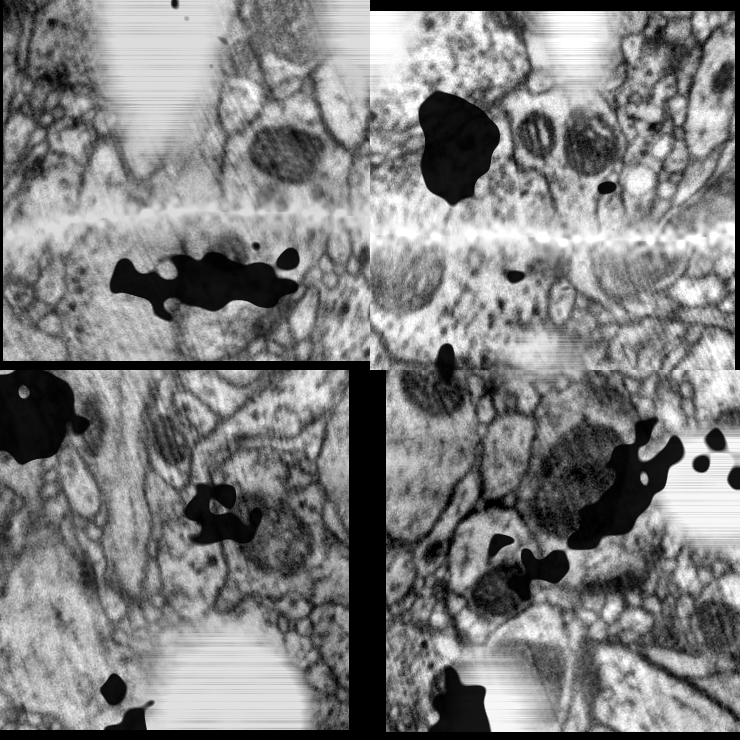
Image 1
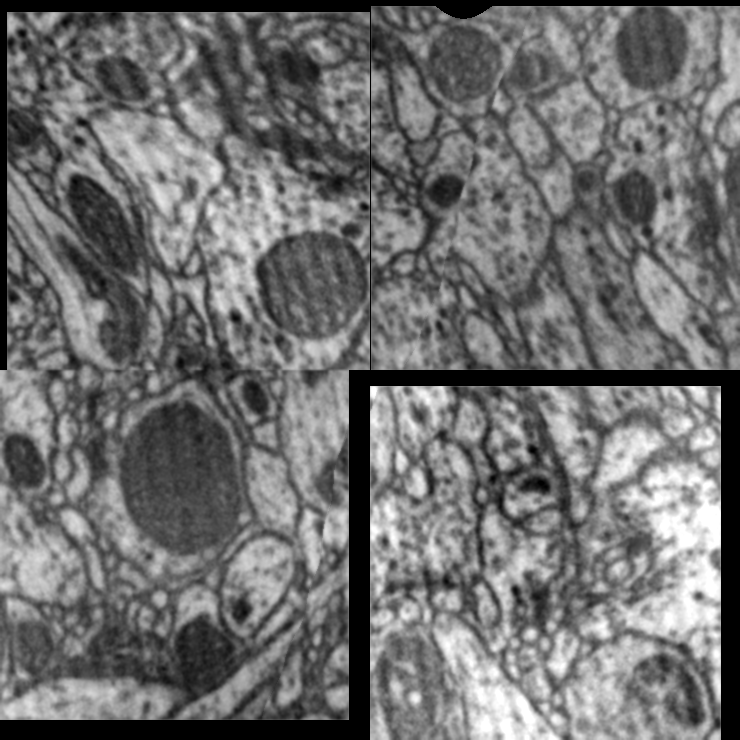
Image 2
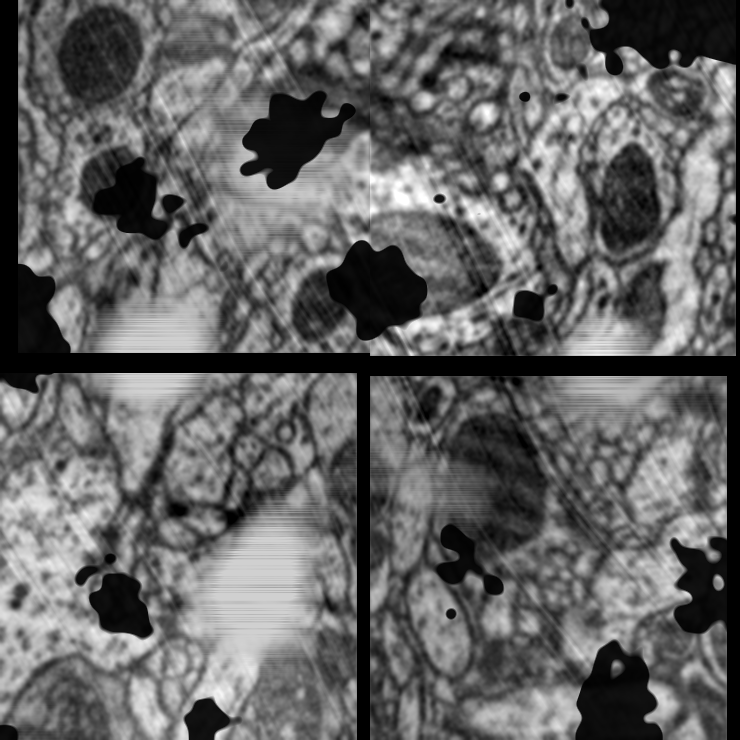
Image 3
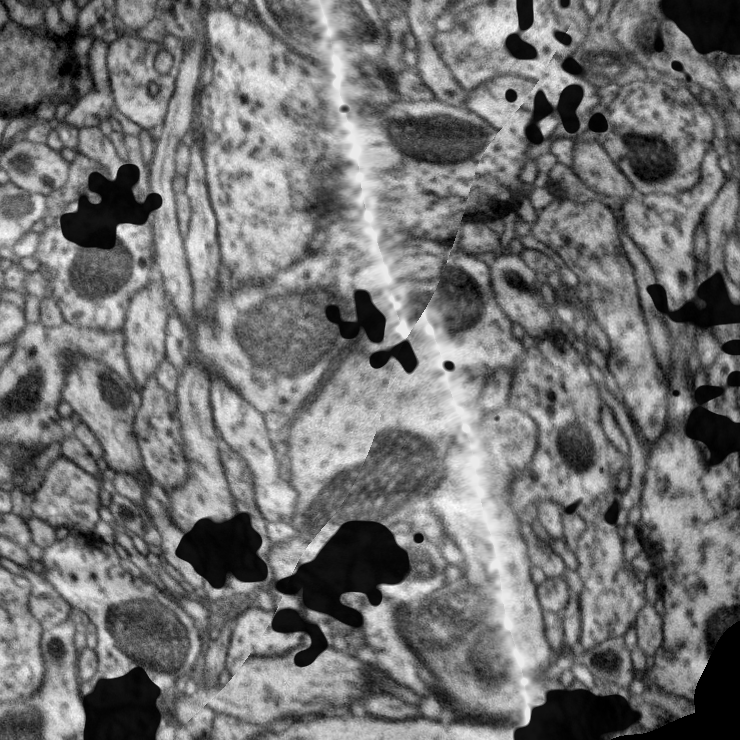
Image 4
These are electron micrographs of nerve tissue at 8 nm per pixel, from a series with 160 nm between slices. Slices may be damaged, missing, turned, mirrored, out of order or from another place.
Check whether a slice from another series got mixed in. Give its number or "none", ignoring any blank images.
none

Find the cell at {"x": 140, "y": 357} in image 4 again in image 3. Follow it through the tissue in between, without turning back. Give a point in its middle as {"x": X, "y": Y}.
{"x": 553, "y": 155}

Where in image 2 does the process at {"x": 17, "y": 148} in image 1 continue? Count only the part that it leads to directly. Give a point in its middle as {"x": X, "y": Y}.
{"x": 733, "y": 128}

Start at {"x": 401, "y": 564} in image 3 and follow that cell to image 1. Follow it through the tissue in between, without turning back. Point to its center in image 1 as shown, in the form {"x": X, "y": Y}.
{"x": 503, "y": 458}

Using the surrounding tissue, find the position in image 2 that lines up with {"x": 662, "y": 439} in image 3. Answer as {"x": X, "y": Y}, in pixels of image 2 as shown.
{"x": 48, "y": 389}

